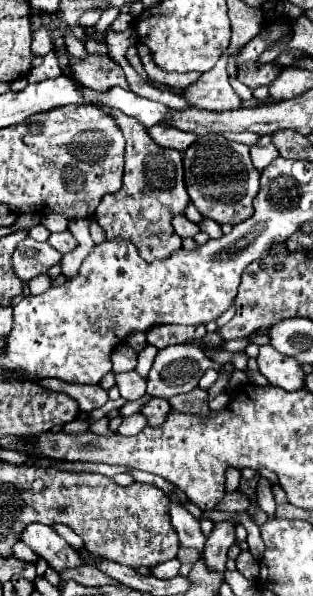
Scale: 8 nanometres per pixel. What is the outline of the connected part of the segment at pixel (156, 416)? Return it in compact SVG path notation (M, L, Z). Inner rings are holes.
M152 397L152 399L140 409L140 413L146 417L148 425L156 427L156 425L164 423L164 417L168 415L168 409L170 409L168 401L160 401L158 397Z

